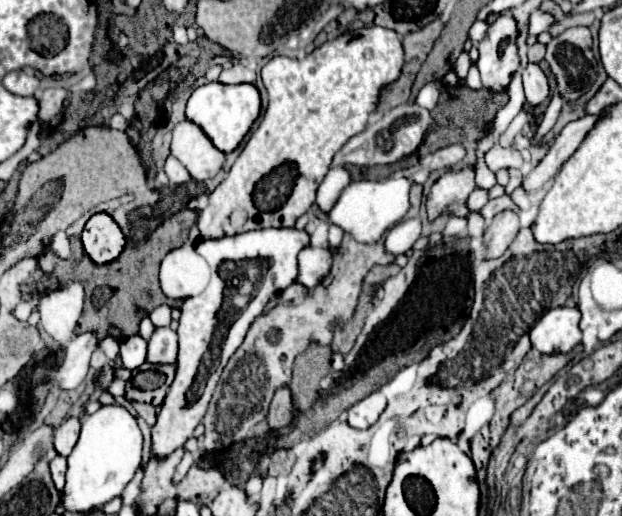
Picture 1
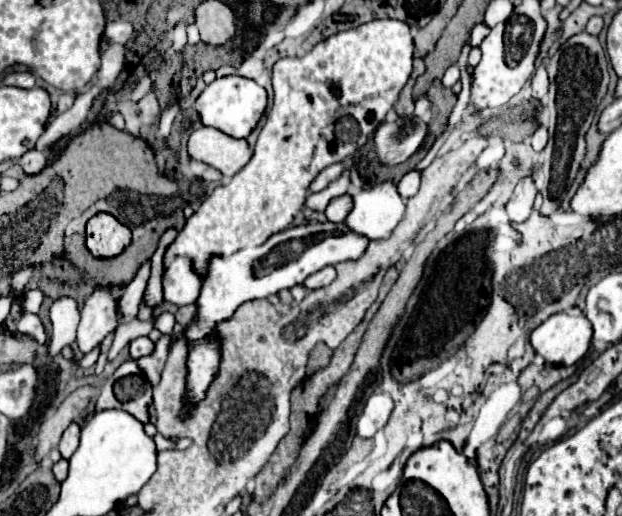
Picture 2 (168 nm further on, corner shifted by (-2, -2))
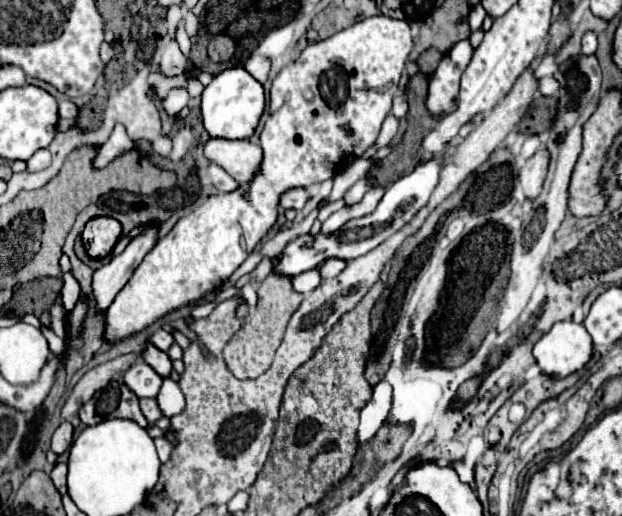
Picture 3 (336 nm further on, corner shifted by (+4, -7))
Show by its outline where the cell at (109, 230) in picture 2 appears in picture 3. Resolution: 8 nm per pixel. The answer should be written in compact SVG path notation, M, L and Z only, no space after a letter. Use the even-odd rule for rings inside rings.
M94 217L86 223L82 241L84 241L86 253L94 259L100 259L100 257L106 257L114 249L120 235L122 235L122 225L116 219Z

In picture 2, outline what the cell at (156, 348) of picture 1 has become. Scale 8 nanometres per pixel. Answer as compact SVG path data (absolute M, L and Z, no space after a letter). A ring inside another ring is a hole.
M164 334L164 336L156 342L154 352L148 354L148 356L142 356L142 358L138 360L138 366L142 368L144 376L148 378L148 382L150 382L152 386L156 386L158 380L160 380L160 372L162 372L166 360L168 360L170 346L172 346L172 336L166 336L166 334Z

